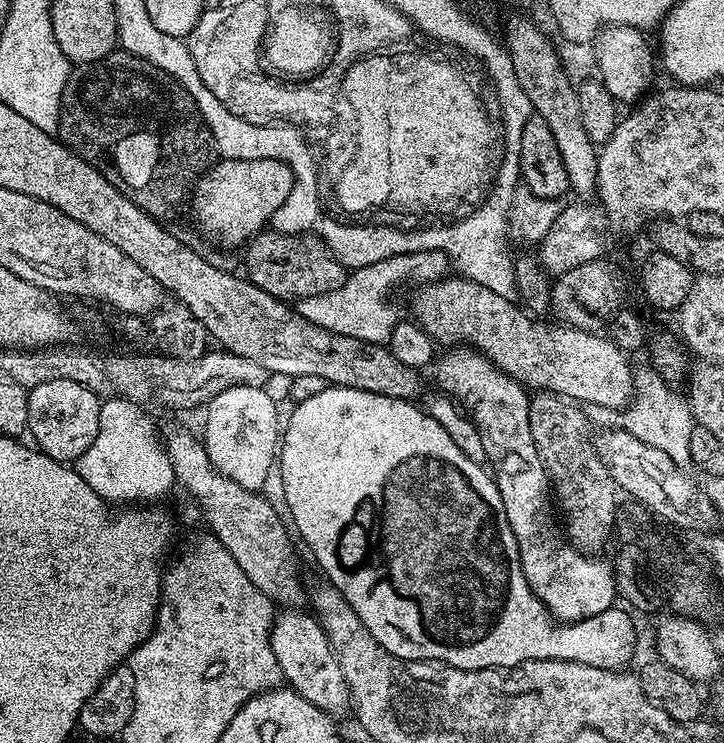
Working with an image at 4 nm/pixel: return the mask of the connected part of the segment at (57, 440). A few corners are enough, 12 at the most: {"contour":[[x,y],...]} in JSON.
{"contour":[[55,380],[28,394],[27,431],[61,462],[98,434],[101,397]]}

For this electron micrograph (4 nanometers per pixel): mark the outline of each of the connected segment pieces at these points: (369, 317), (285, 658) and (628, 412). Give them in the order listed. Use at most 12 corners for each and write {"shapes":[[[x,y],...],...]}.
{"shapes":[[[442,250],[359,265],[338,290],[299,301],[322,330],[387,345],[392,284],[443,279]],[[315,615],[270,633],[291,691],[333,718],[350,708],[342,666]],[[637,367],[619,427],[690,461],[692,409],[659,372]]]}

